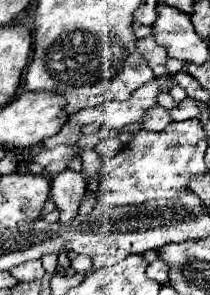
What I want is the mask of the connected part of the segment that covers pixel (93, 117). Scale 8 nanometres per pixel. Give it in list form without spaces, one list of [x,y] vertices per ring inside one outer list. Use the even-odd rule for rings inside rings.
[[[154,79],[152,83],[146,83],[144,87],[136,89],[128,101],[106,101],[92,109],[76,111],[70,115],[70,125],[92,125],[98,123],[106,129],[122,129],[124,125],[140,121],[140,117],[156,105],[156,95],[160,93],[160,79]]]

